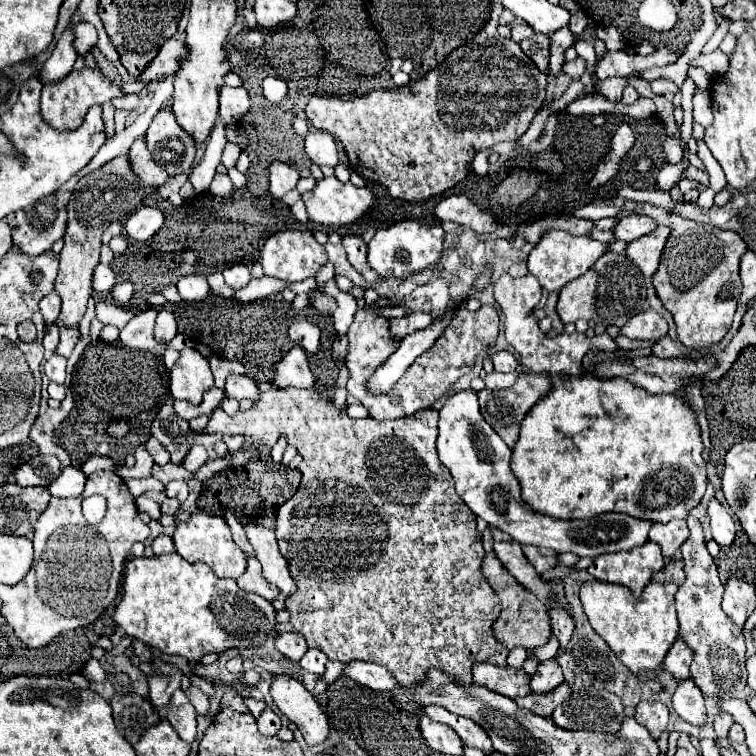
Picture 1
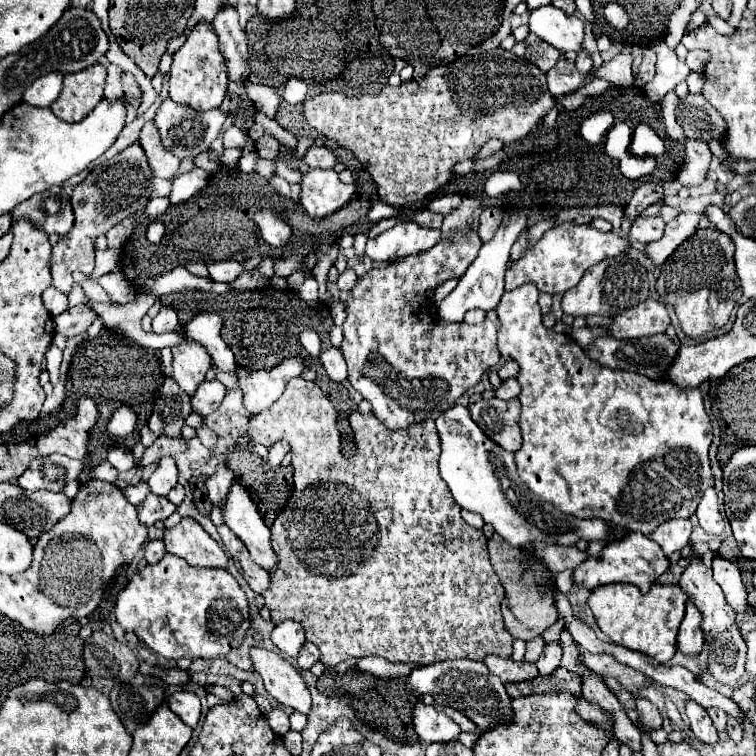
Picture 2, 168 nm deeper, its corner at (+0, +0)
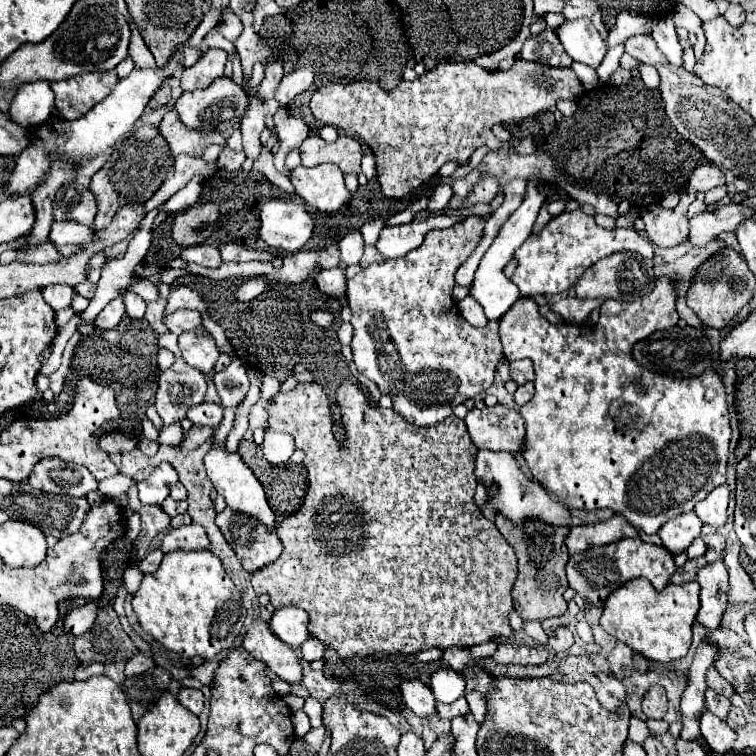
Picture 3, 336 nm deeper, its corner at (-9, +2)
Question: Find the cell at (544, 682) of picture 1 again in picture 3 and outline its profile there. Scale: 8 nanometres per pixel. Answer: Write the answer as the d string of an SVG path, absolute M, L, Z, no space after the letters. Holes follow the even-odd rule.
M558 627L554 633L550 633L548 647L556 653L566 653L574 643L574 635L566 627Z

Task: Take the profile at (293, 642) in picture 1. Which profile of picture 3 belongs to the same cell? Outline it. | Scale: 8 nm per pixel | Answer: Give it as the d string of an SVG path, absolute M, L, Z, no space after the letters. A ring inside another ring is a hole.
M282 607L276 609L270 623L272 631L278 635L280 641L298 649L308 637L308 613L300 607Z

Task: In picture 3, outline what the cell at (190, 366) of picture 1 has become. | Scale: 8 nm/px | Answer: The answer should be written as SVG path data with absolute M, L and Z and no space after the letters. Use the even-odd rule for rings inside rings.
M182 333L178 337L178 347L182 359L188 365L200 369L204 375L214 369L214 363L220 355L214 339L208 333Z

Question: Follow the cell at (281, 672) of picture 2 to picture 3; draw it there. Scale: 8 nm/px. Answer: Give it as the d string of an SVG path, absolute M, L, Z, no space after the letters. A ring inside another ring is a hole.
M256 621L248 629L242 645L252 657L266 663L266 667L272 669L282 681L290 685L302 683L302 665L296 653L292 647L278 641L264 621Z

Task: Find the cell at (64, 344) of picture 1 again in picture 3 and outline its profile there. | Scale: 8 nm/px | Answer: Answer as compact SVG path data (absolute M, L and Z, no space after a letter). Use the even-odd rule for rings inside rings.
M116 297L98 313L98 317L94 319L94 325L100 329L114 329L122 317L124 317L124 303L122 303L122 297Z

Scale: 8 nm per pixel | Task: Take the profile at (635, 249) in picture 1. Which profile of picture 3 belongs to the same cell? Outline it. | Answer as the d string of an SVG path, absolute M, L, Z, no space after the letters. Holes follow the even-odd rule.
M726 205L720 207L716 211L704 211L700 215L694 215L690 219L690 233L688 233L688 241L696 247L704 247L706 243L710 243L714 237L718 237L724 231L736 231L736 227L746 221L750 215L754 213L754 209L750 207L742 207L742 205Z

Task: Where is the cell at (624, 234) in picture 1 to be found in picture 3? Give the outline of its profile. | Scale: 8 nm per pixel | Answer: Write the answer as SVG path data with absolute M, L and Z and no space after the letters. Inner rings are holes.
M686 187L676 209L646 207L642 211L642 221L646 223L648 239L658 247L674 247L686 241L688 233L688 207L696 199L696 191Z

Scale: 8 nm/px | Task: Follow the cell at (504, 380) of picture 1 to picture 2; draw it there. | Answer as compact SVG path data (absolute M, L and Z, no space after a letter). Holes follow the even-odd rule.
M509 379L509 381L501 383L501 387L495 391L495 397L509 401L509 399L515 399L519 395L519 391L521 391L521 385L515 379Z

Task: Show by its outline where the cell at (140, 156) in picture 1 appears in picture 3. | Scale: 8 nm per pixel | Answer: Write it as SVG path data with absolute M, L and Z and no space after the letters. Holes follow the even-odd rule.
M168 111L158 127L160 135L166 139L172 157L180 157L180 155L190 155L190 157L202 157L204 149L208 145L220 145L226 147L226 141L220 133L194 133L190 129L186 129L182 125L182 121L178 121L178 115L174 111Z

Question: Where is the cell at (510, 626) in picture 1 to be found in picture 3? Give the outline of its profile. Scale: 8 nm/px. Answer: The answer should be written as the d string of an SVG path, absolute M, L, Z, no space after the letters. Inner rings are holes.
M496 515L496 527L500 529L502 537L514 547L518 557L518 579L512 591L514 609L518 611L518 615L524 621L544 621L562 615L568 609L568 603L562 597L562 593L568 589L568 581L566 581L568 551L564 545L568 529L550 527L540 521L514 525L502 515ZM540 577L554 577L554 579L540 579Z

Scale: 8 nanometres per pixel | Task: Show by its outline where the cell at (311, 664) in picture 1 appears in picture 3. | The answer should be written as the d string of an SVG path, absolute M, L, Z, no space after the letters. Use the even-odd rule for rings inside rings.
M308 637L300 649L302 649L302 657L310 663L324 657L324 645L318 637Z

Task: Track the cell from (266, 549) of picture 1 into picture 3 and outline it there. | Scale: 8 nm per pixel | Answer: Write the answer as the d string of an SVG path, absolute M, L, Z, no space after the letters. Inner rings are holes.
M210 449L210 453L204 457L204 465L206 465L206 473L208 473L214 489L218 491L218 495L222 495L226 499L226 503L232 511L254 517L256 521L260 521L266 527L268 533L272 533L276 529L274 513L268 507L264 489L262 489L260 481L254 477L254 473L250 471L250 467L240 459L238 453L226 453L222 449Z

